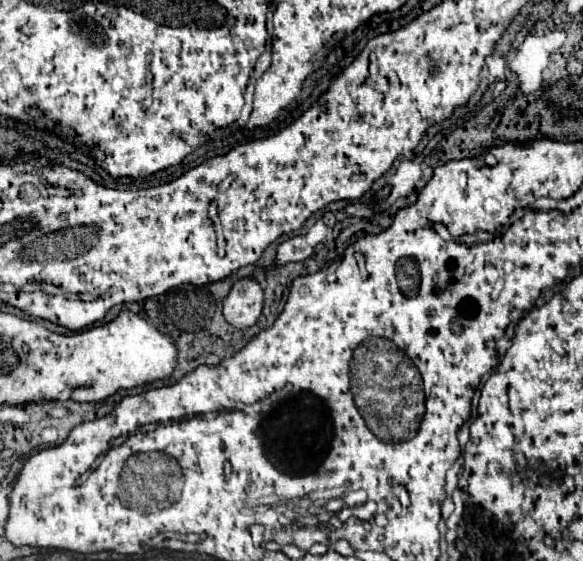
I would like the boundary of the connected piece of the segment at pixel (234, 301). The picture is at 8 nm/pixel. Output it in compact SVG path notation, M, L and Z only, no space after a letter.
M253 277L235 281L227 299L223 301L225 319L239 329L255 325L261 309L263 309L263 289Z

